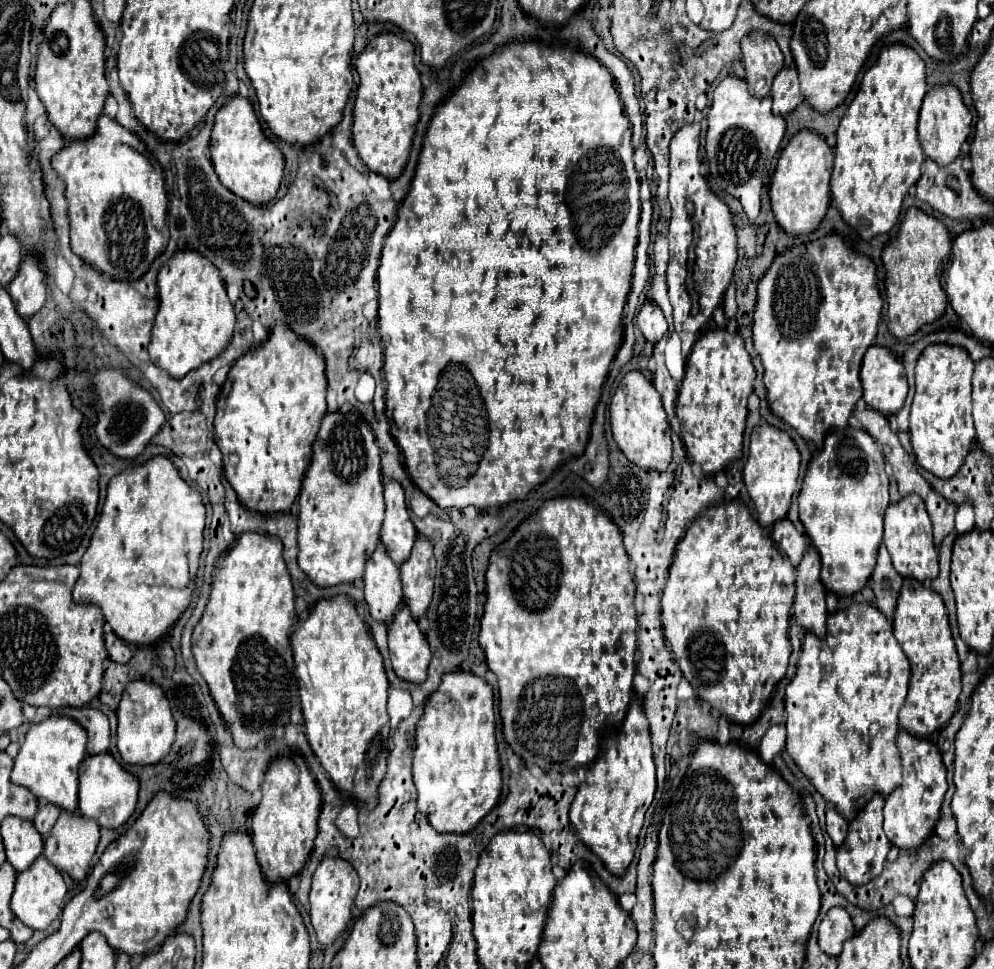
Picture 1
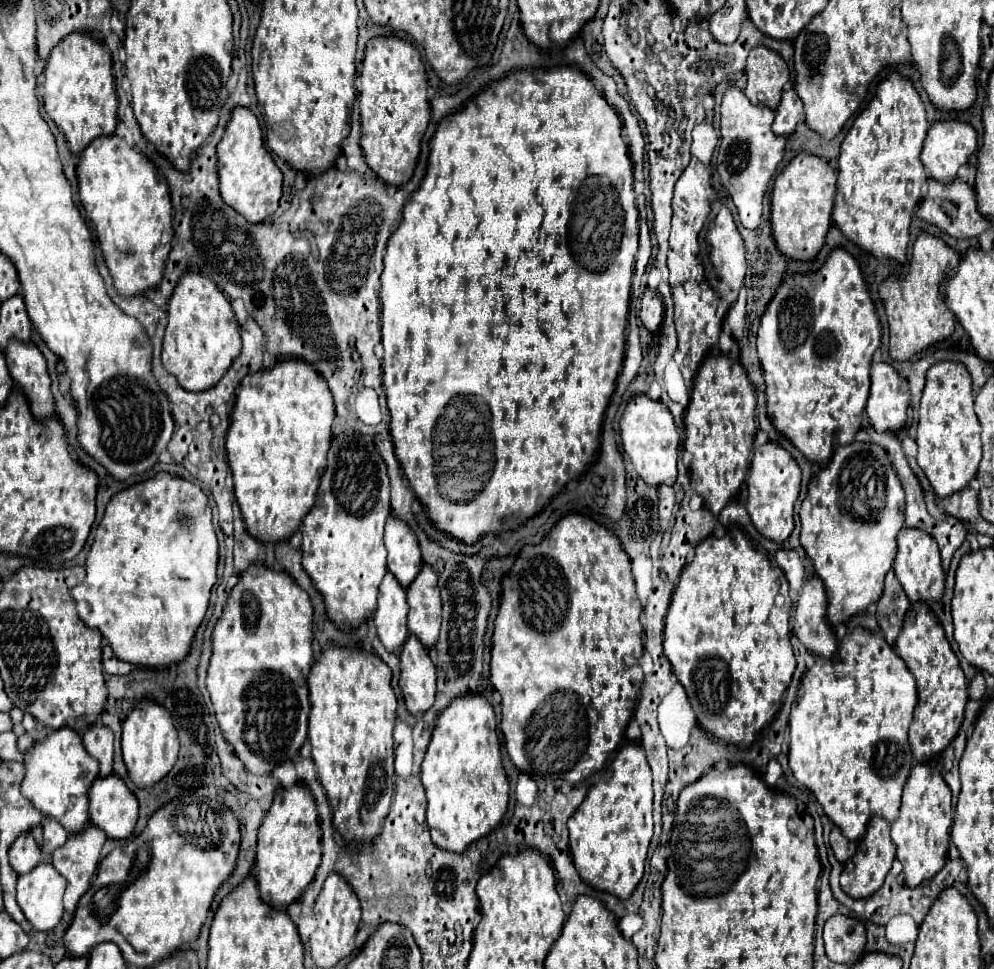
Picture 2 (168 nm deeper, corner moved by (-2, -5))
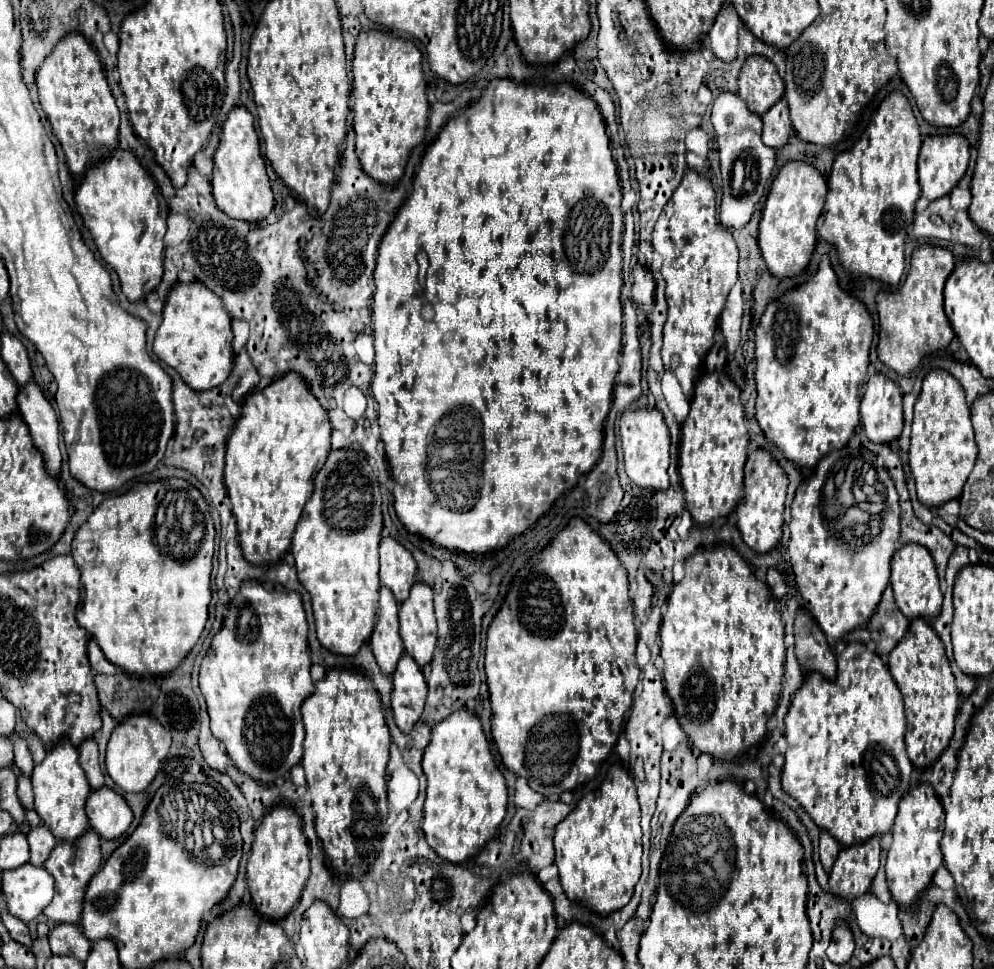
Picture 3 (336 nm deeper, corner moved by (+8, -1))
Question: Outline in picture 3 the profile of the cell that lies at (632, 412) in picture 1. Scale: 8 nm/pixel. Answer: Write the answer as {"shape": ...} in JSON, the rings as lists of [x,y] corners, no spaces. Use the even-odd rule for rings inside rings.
{"shape":[[[639,408],[633,412],[623,412],[619,422],[619,434],[621,434],[621,446],[623,446],[623,458],[625,458],[625,472],[631,478],[631,482],[639,488],[653,488],[653,490],[665,490],[669,486],[669,430],[667,424],[655,408]]]}

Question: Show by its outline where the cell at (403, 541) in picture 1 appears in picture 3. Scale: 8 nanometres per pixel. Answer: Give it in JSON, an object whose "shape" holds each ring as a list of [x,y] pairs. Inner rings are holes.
{"shape":[[[383,536],[379,544],[381,554],[381,584],[389,588],[395,600],[401,604],[409,596],[409,588],[415,582],[415,560],[407,548],[403,548],[391,536]]]}

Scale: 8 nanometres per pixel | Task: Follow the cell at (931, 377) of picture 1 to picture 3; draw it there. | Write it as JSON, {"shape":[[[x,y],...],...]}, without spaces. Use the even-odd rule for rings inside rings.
{"shape":[[[931,370],[925,376],[921,394],[915,402],[915,418],[913,418],[911,448],[909,448],[909,468],[911,468],[911,474],[917,482],[919,500],[925,506],[935,508],[939,504],[949,502],[951,498],[959,498],[963,484],[965,484],[965,480],[975,464],[975,458],[977,458],[977,446],[973,440],[973,426],[971,426],[971,418],[969,418],[969,406],[965,402],[965,392],[963,392],[961,384],[957,382],[957,378],[953,378],[949,372]]]}

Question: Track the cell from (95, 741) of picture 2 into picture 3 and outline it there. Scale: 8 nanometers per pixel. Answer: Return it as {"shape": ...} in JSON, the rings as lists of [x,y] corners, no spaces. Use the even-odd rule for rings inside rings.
{"shape":[[[87,738],[81,746],[79,746],[79,754],[81,754],[81,766],[87,774],[87,780],[91,784],[91,788],[101,788],[103,782],[103,772],[99,766],[99,748],[97,742],[93,738]]]}

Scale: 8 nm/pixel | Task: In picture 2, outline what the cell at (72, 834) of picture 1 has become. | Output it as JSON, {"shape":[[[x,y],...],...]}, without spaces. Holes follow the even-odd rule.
{"shape":[[[89,824],[83,832],[71,834],[63,848],[57,848],[51,856],[53,868],[67,880],[65,912],[73,914],[79,898],[87,892],[99,864],[101,846],[107,840],[101,828]]]}

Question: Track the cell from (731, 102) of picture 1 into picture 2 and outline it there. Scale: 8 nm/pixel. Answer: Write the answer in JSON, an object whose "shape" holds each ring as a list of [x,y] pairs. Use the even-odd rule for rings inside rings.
{"shape":[[[729,88],[725,92],[721,102],[721,144],[715,168],[721,176],[723,186],[731,194],[731,200],[737,206],[739,222],[749,230],[755,230],[761,222],[763,196],[769,188],[769,180],[777,172],[777,166],[785,154],[785,138],[775,136],[771,132],[771,124],[771,108],[753,106],[747,96],[737,88]]]}

